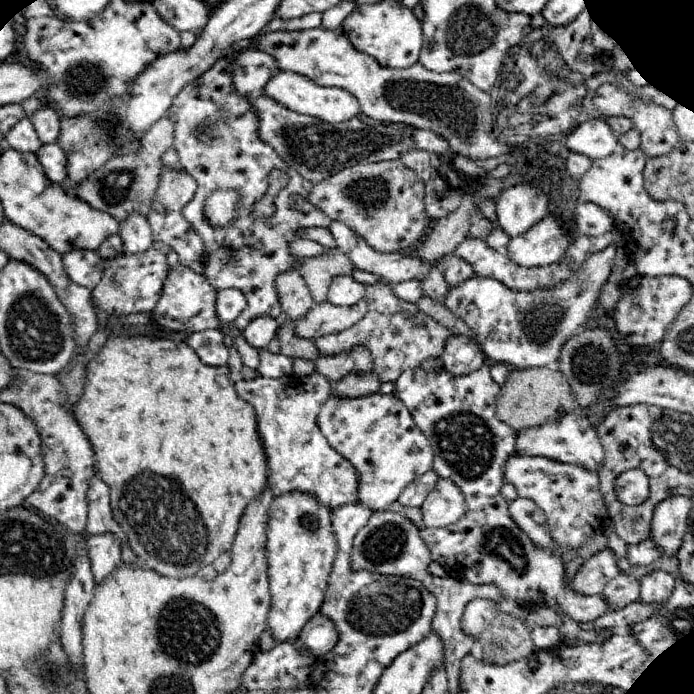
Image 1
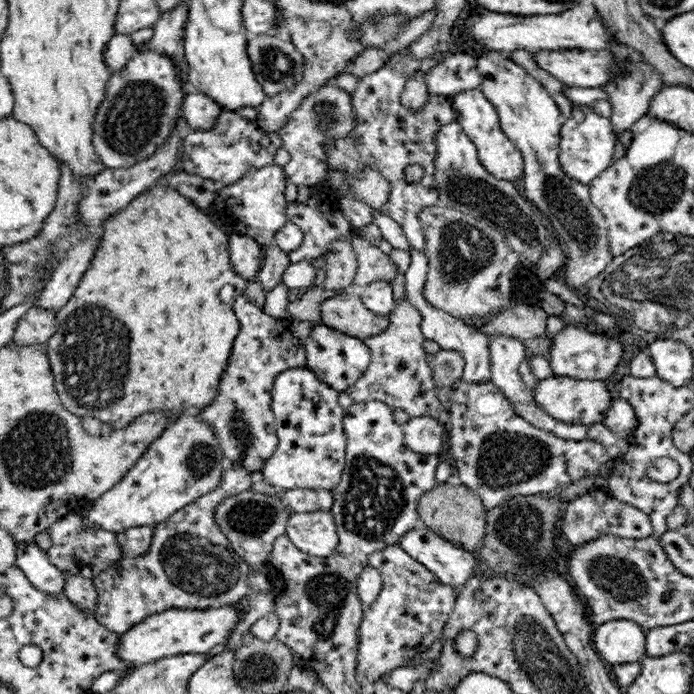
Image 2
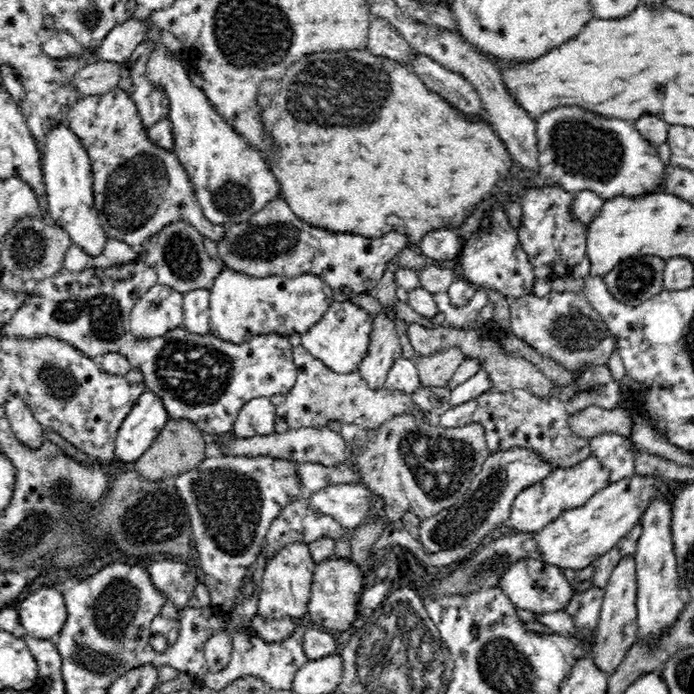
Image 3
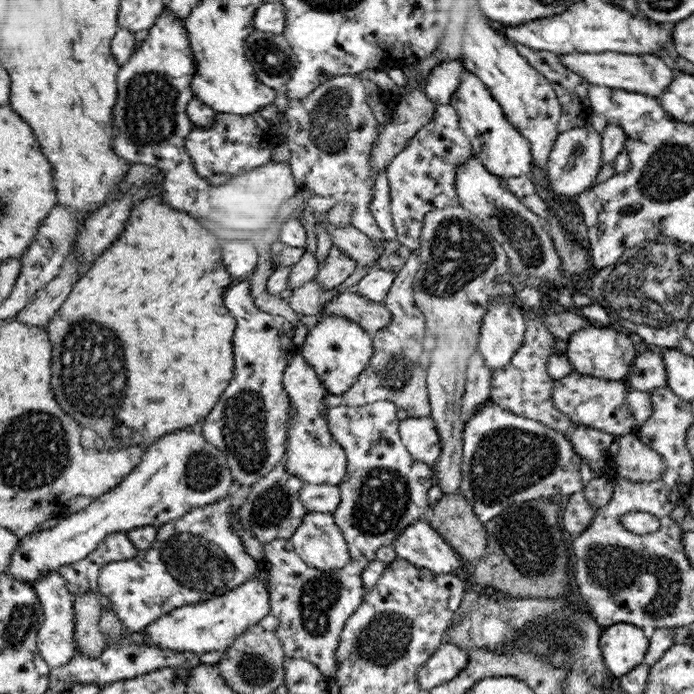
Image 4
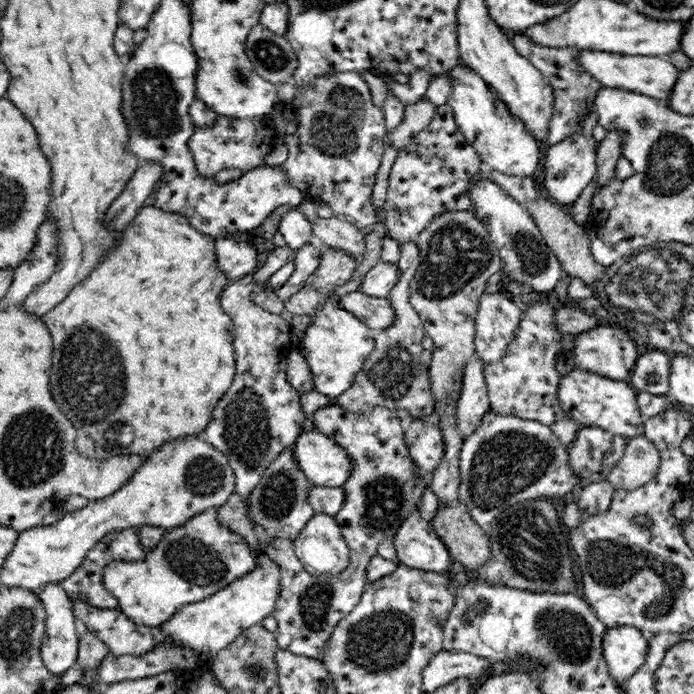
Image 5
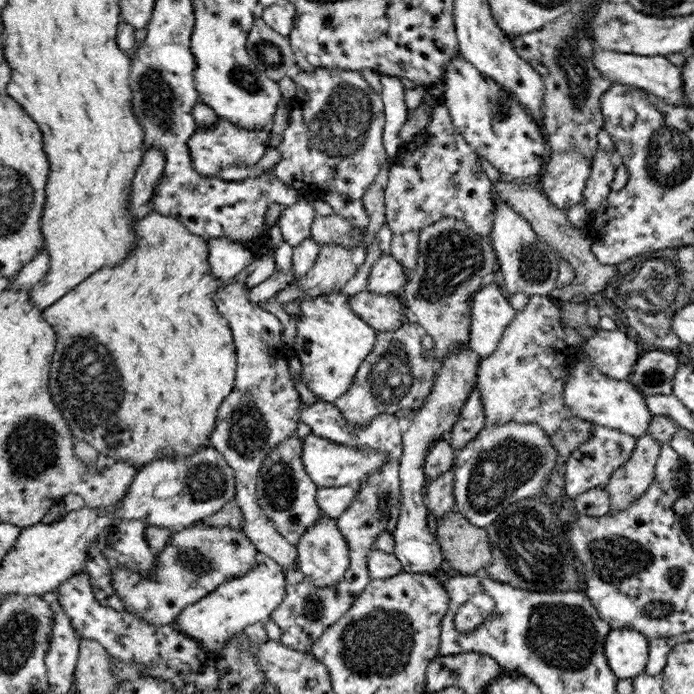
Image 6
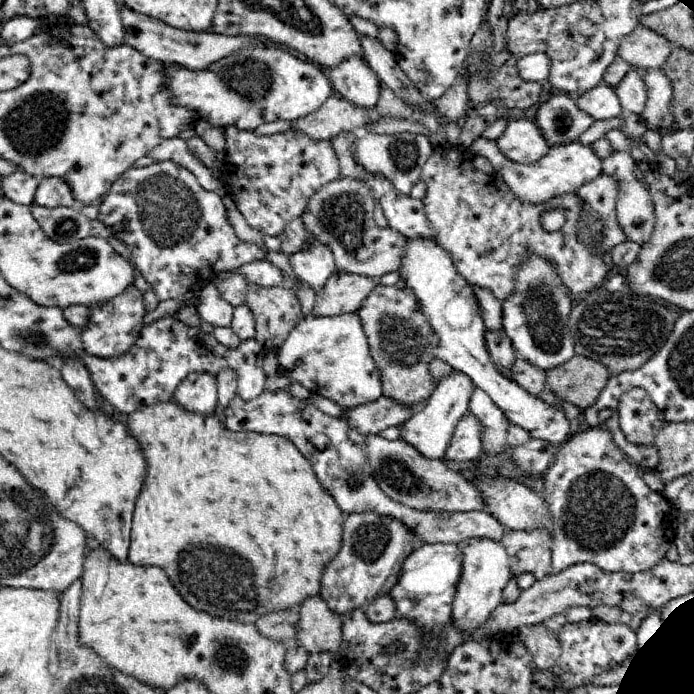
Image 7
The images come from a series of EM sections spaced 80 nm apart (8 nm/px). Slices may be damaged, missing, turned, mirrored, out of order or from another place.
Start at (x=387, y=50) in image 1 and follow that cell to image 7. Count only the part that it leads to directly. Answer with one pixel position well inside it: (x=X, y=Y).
(x=354, y=79)

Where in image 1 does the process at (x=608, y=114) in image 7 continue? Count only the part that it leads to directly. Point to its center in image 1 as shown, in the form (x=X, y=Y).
(x=596, y=138)

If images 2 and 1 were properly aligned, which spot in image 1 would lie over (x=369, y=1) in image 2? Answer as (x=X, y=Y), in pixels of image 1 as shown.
(x=132, y=75)

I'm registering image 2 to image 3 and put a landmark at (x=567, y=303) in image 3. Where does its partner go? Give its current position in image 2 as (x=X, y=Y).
(x=297, y=128)

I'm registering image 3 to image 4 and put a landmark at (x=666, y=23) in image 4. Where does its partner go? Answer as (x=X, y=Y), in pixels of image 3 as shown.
(x=662, y=674)

